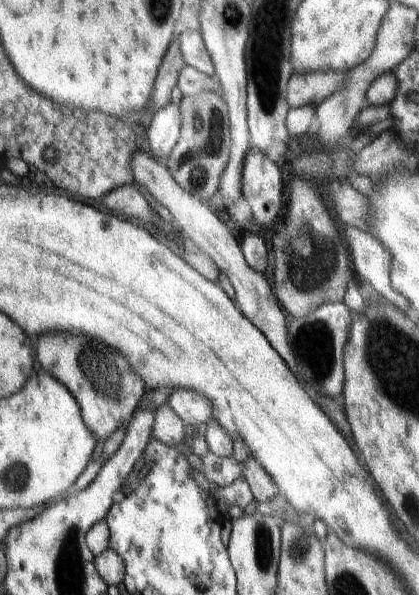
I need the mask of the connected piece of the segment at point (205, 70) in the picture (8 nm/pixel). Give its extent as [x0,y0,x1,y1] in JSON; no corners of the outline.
[179,29,216,78]

